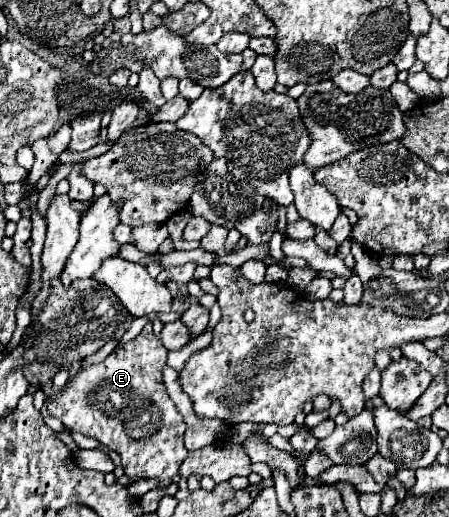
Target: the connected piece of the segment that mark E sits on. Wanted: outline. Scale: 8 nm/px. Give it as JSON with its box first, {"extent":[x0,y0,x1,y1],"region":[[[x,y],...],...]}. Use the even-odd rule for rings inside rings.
{"extent":[48,323,188,489],"region":[[[148,323],[140,335],[128,343],[122,343],[114,353],[110,353],[102,363],[94,363],[82,367],[66,387],[66,391],[48,403],[48,411],[52,417],[58,417],[68,431],[80,431],[86,437],[92,437],[112,451],[116,451],[122,459],[124,473],[128,477],[146,475],[148,479],[160,479],[160,489],[170,485],[170,479],[178,473],[182,461],[188,451],[184,447],[184,419],[178,415],[172,399],[166,395],[166,387],[162,383],[162,367],[166,365],[168,351],[162,347],[160,339],[152,331],[152,323]]]}

